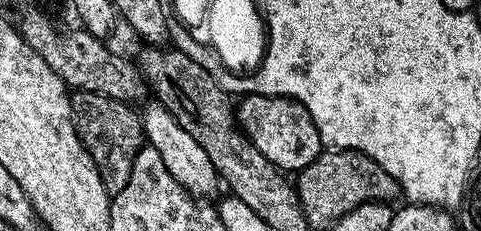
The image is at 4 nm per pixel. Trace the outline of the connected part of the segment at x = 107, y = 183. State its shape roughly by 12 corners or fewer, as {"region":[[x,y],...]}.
{"region":[[76,90],[77,136],[111,197],[145,145],[128,102]]}

